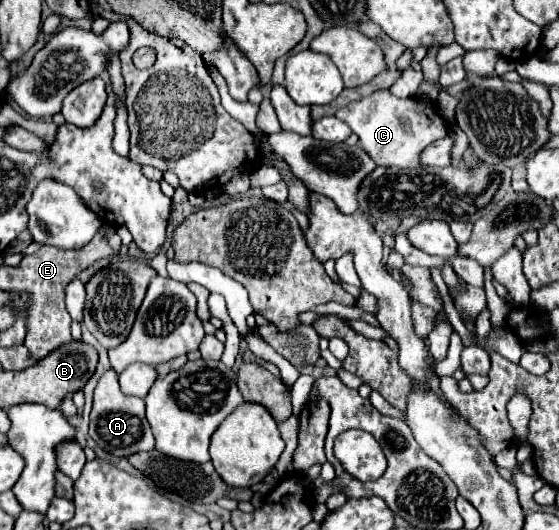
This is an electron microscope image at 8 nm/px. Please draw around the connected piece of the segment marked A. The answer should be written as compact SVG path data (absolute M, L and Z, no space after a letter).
M112 368L102 374L94 390L94 406L90 412L90 436L98 442L98 446L102 446L106 452L118 458L128 458L136 452L154 448L154 436L144 416L144 400L122 394L118 386L118 374Z

